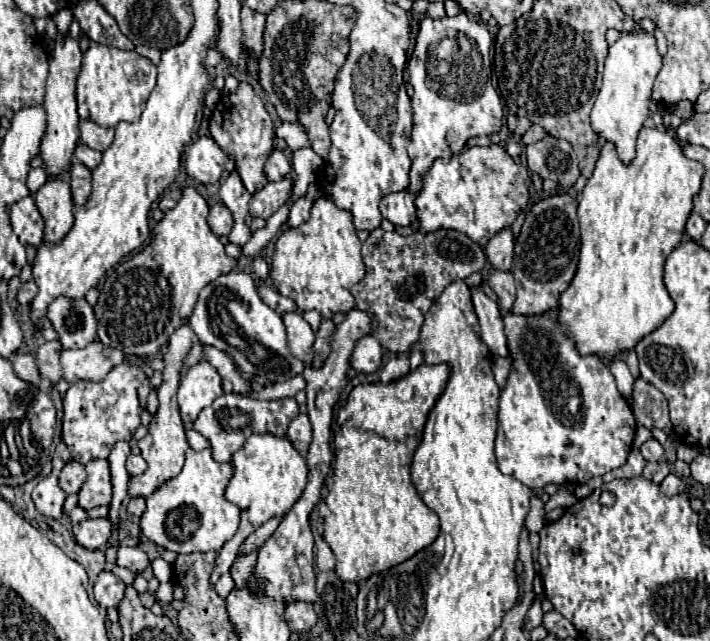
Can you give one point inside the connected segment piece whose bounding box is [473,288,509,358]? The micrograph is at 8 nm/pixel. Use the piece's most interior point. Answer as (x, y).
(492, 333)

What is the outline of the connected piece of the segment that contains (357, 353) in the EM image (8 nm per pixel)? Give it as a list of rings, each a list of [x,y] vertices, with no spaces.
[[[371,334],[363,336],[357,344],[355,344],[355,350],[351,354],[351,368],[355,368],[357,372],[363,372],[363,374],[373,374],[377,372],[377,368],[381,366],[381,358],[383,358],[383,348],[379,344],[379,340]]]

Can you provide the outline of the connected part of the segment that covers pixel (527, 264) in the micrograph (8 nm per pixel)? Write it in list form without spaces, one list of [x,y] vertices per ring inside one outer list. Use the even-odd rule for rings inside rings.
[[[555,194],[545,198],[527,212],[519,238],[515,240],[513,276],[517,282],[517,300],[513,304],[513,314],[543,314],[557,308],[559,296],[571,284],[577,262],[579,262],[579,220],[577,220],[577,200],[569,194]]]

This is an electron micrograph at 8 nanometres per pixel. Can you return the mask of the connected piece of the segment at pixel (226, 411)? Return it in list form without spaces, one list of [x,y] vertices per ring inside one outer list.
[[[223,394],[209,408],[205,408],[195,420],[193,428],[209,438],[213,448],[213,458],[217,462],[231,462],[233,454],[245,444],[245,426],[247,436],[271,432],[275,436],[285,436],[289,422],[299,414],[299,406],[295,398],[279,398],[279,400],[249,400],[239,394]]]

